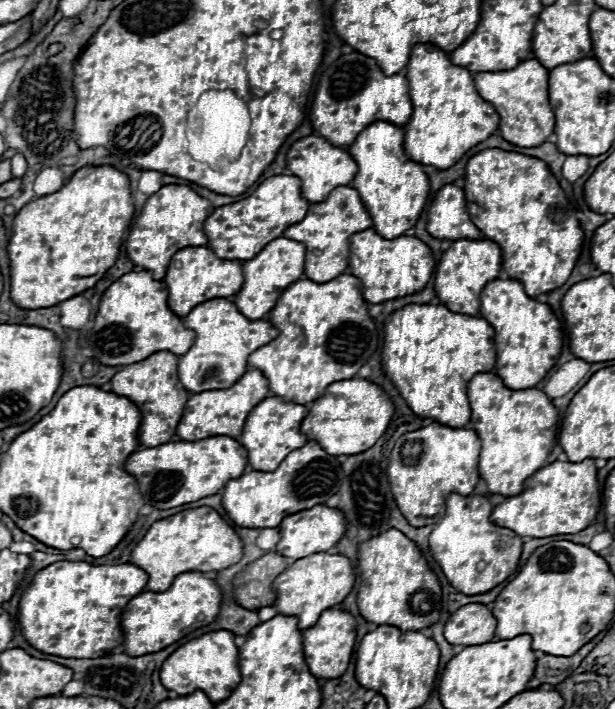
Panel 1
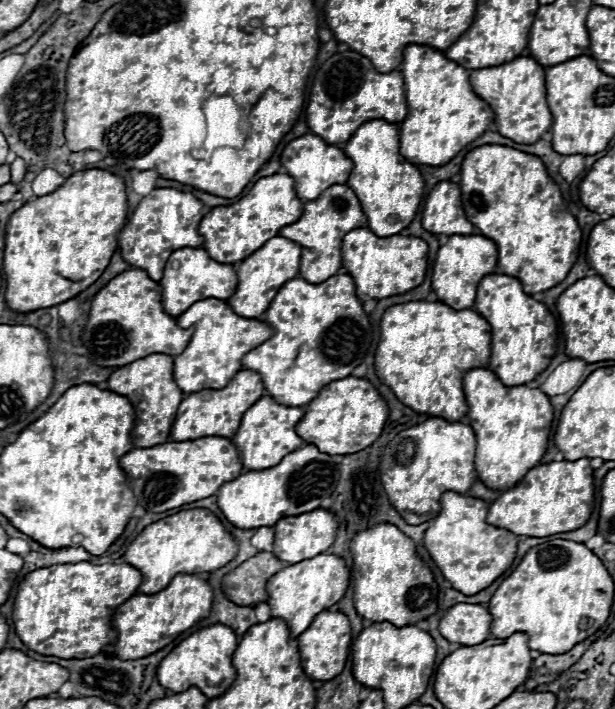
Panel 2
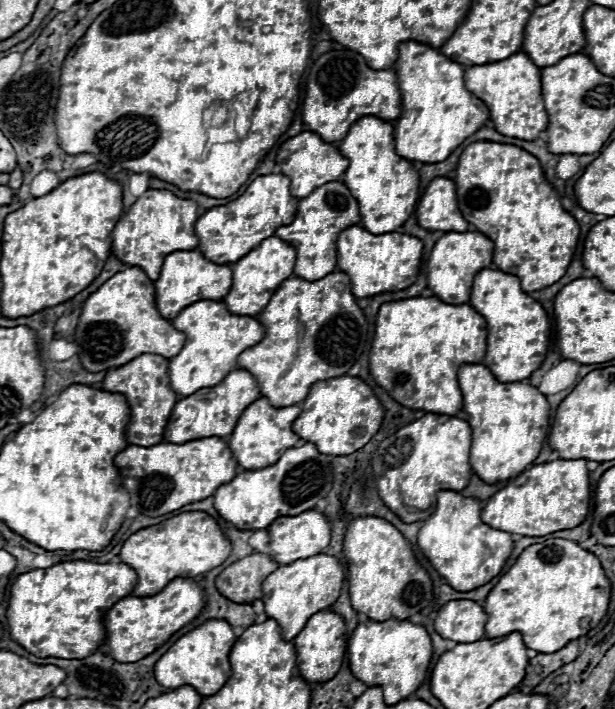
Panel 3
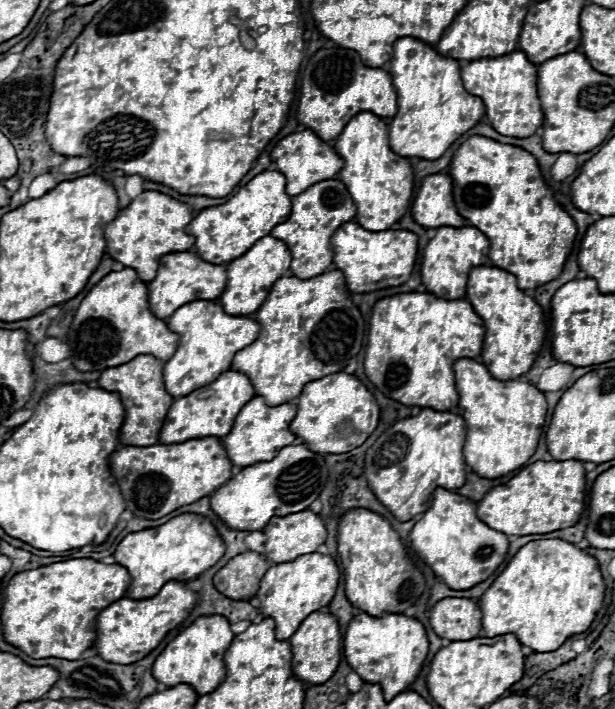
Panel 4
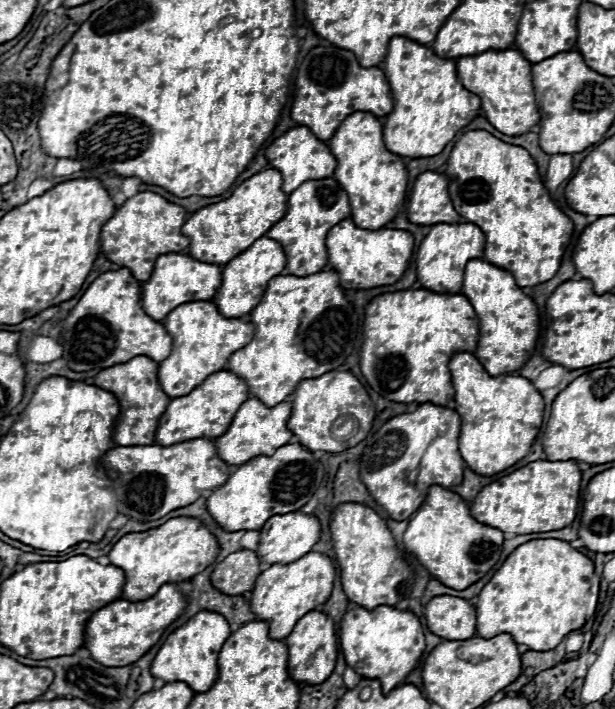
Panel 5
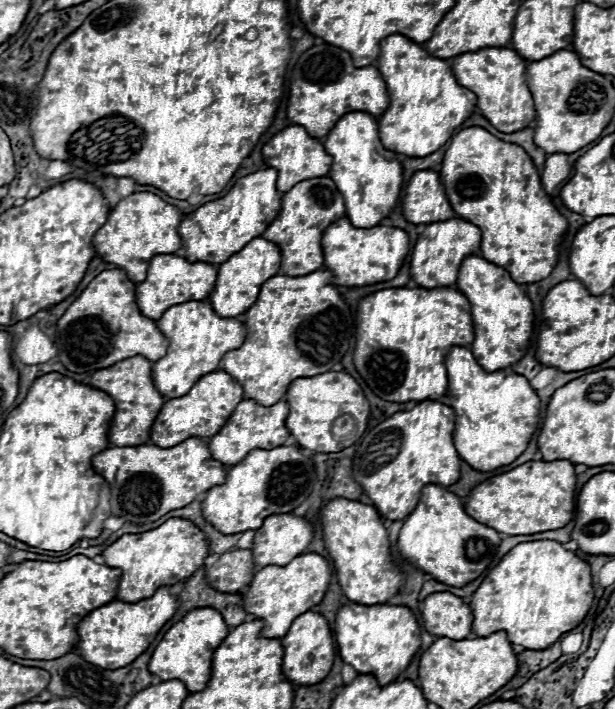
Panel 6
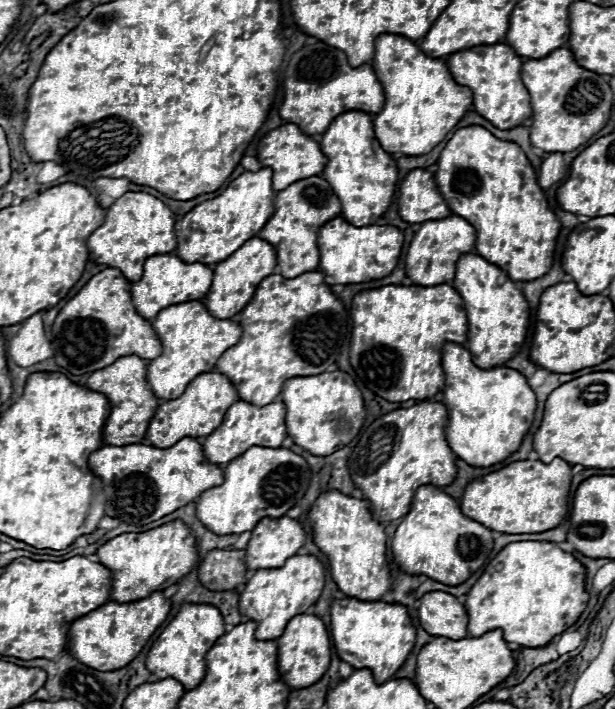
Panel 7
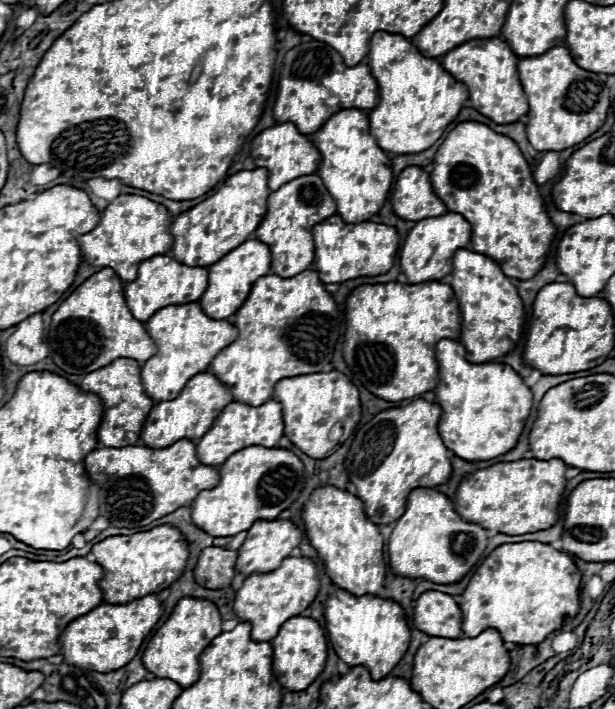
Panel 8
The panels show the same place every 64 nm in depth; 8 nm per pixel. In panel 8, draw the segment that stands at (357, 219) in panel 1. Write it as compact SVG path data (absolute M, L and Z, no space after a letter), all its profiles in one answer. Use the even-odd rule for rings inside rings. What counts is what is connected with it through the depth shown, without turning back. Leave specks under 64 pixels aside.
M316 174L296 178L284 184L280 190L272 192L268 196L268 214L264 216L264 222L254 232L256 240L266 242L270 246L270 252L272 252L270 272L282 278L292 278L308 270L314 262L312 228L334 214L336 214L336 202L328 194L322 178Z

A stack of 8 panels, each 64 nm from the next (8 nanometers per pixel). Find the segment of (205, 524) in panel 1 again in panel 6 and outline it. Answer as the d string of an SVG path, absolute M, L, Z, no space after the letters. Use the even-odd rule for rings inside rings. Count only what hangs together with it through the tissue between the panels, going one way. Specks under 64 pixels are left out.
M170 518L154 530L124 534L110 544L102 556L106 558L108 566L122 570L116 598L122 602L138 602L150 598L160 586L172 586L200 570L204 560L210 556L210 546L206 534L196 524L184 518Z

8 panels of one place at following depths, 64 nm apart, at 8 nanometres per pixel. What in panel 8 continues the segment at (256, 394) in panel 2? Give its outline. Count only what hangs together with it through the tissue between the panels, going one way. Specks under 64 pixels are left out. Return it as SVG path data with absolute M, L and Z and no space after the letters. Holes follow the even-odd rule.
M208 372L196 374L196 378L188 380L184 390L178 394L178 398L158 402L152 408L140 438L150 448L166 448L178 442L180 438L190 438L190 440L202 438L230 402L234 402L234 398L228 386L224 386L224 382L220 382L214 374L208 374Z

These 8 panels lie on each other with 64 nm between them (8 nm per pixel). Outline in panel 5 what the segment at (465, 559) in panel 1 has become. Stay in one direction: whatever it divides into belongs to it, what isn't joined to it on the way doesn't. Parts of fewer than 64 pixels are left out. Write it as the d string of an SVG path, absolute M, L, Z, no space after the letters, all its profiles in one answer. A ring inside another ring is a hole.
M432 486L424 506L412 516L402 538L404 550L414 554L428 572L454 590L466 590L484 578L498 562L504 546L504 532L480 524L470 516L470 506L458 494Z

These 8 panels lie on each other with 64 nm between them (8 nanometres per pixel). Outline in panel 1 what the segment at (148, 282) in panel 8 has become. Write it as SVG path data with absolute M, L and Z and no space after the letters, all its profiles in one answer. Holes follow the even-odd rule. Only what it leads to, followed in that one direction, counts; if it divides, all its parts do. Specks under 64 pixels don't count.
M188 246L172 256L166 278L168 286L168 304L178 316L186 316L194 306L212 300L212 298L228 298L242 290L244 272L242 264L236 260L222 260L206 246Z

